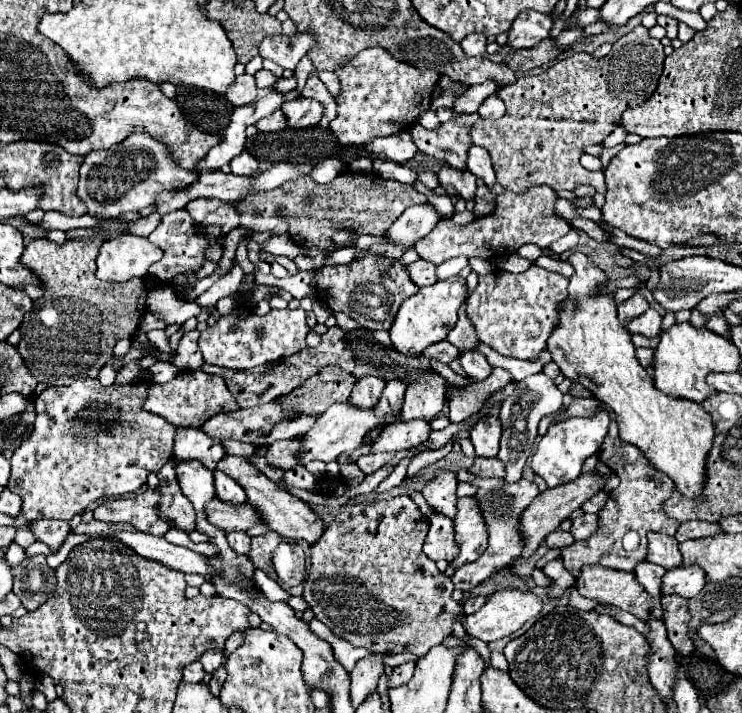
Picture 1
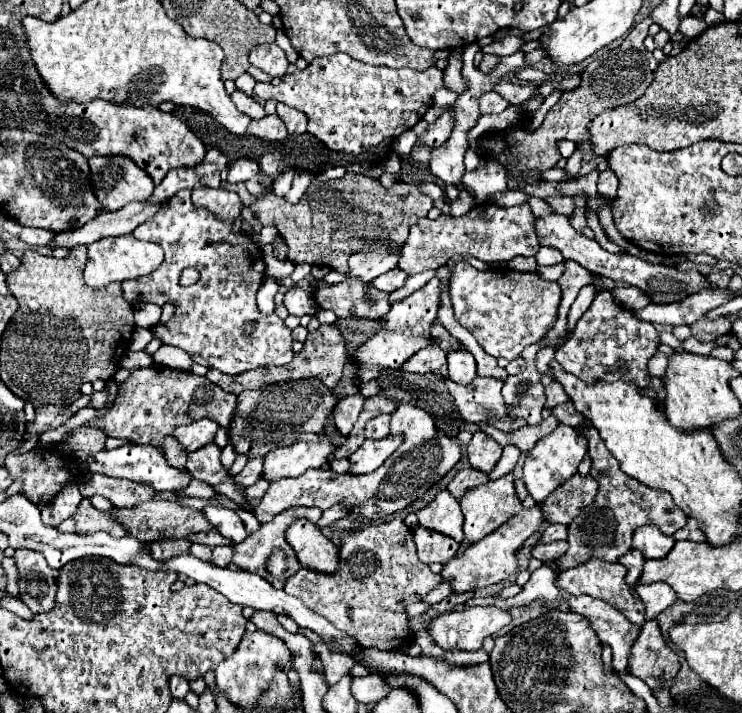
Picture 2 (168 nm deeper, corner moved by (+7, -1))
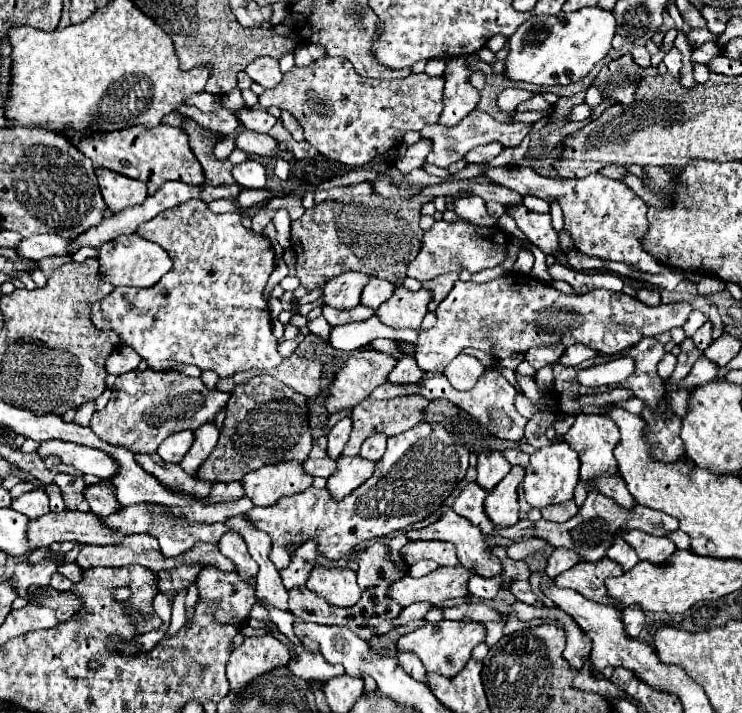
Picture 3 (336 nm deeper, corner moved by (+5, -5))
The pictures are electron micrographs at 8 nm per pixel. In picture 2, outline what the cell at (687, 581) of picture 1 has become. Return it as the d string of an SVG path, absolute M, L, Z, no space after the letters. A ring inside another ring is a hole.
M664 581L638 585L636 593L644 601L644 605L646 605L646 619L654 619L658 613L666 611L672 603L678 601L676 591L668 583L664 583Z

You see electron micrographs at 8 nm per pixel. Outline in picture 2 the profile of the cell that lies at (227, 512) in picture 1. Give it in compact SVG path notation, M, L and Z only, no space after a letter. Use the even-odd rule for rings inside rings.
M154 499L152 503L140 503L140 507L136 509L112 509L112 515L120 515L120 519L124 519L124 523L128 523L128 527L132 527L132 535L136 535L138 539L144 539L146 543L160 537L160 535L176 535L176 537L184 537L192 535L192 533L200 533L200 531L212 531L216 529L208 517L204 515L204 511L196 511L192 507L186 507L178 501L164 501L164 499Z

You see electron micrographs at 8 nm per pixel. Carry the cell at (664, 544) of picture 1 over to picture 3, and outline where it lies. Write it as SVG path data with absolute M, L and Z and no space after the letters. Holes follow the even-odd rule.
M638 529L624 531L622 539L636 551L640 561L648 561L654 565L668 565L672 553L676 551L674 543L666 537L654 537L648 533L642 533Z

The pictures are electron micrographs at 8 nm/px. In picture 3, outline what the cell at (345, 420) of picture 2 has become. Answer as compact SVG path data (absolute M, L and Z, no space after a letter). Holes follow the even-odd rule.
M344 417L340 419L328 433L328 447L326 447L326 453L330 459L338 459L344 451L344 445L348 443L348 437L350 437L350 431L352 431L352 421L350 417Z

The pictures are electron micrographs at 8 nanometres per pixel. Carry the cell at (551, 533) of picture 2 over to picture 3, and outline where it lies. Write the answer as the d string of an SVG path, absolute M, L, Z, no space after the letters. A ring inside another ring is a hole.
M530 537L530 539L522 539L522 541L516 541L512 543L510 547L506 547L506 553L510 559L516 559L516 561L522 561L524 557L540 551L546 547L546 541L544 539L538 539L538 537Z

